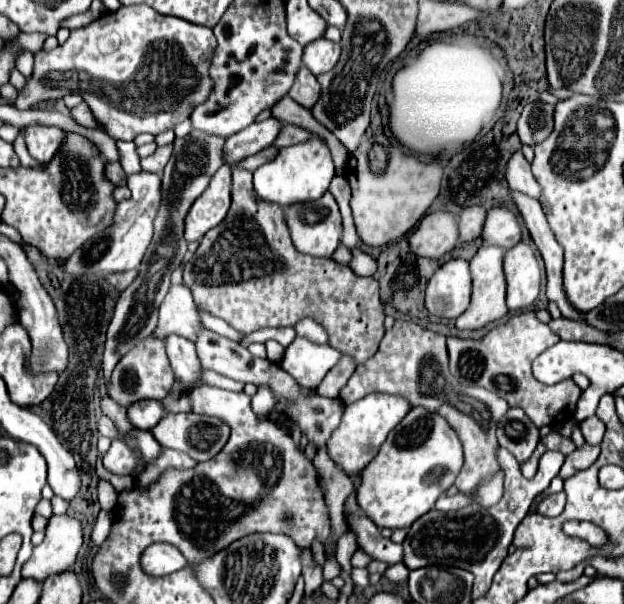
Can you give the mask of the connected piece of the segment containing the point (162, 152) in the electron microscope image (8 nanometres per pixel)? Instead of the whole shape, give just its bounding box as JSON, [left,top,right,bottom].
[141,146,173,174]

